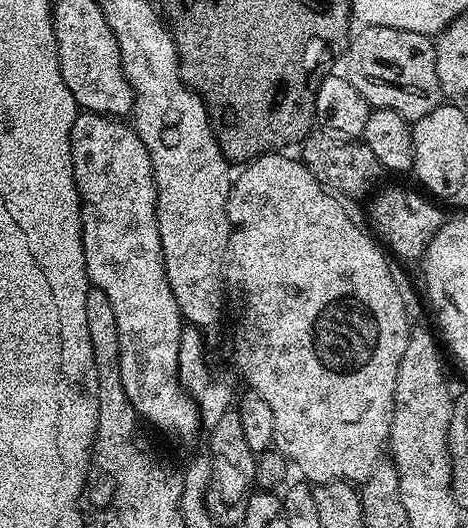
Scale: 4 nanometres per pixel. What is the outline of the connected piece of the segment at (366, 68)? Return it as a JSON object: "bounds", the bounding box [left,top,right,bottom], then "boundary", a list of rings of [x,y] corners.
{"bounds":[343,26,442,122],"boundary":[[[365,26],[360,31],[349,41],[343,72],[369,105],[395,110],[395,114],[415,122],[442,103],[439,73],[435,71],[434,41],[430,37],[387,26]]]}

